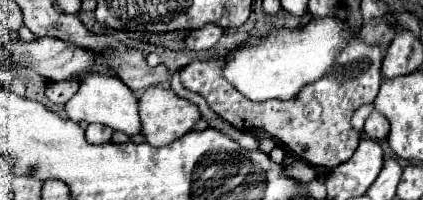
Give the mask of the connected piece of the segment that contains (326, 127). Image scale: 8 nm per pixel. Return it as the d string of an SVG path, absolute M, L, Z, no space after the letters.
M353 40L337 58L331 74L323 76L319 82L305 86L293 100L267 100L267 102L251 102L243 94L239 94L219 72L221 60L213 58L207 62L195 60L181 68L181 84L187 90L201 94L207 104L223 116L229 124L239 130L263 128L267 134L277 138L287 150L291 150L301 160L311 166L335 168L347 162L357 144L361 132L353 130L351 116L355 108L365 102L373 102L379 84L381 84L381 62L385 50L381 46L365 46L361 40Z

